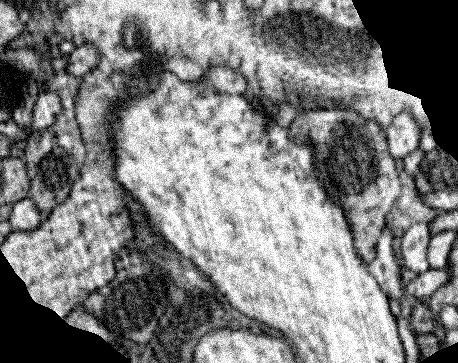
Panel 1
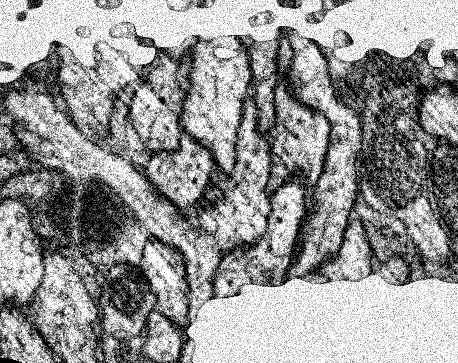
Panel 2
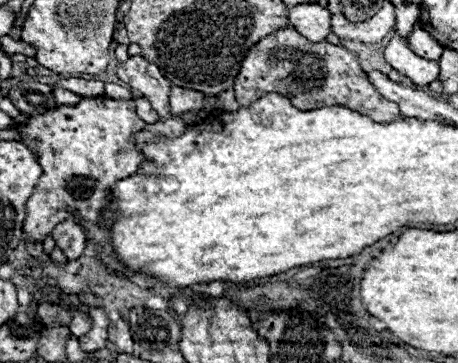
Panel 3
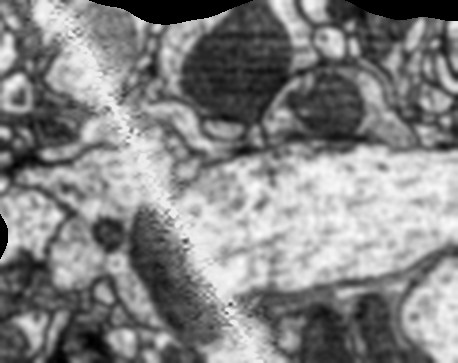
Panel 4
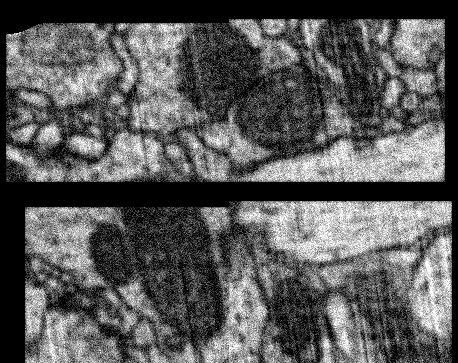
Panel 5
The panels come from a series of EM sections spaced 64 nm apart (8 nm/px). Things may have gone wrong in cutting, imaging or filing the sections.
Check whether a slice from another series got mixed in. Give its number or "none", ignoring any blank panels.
2

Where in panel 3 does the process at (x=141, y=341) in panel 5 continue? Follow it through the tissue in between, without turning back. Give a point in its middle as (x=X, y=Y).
(x=119, y=331)

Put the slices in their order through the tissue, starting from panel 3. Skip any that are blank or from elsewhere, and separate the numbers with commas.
3, 1, 4, 5

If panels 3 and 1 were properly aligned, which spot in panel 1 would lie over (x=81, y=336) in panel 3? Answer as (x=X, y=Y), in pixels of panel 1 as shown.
(x=11, y=119)

